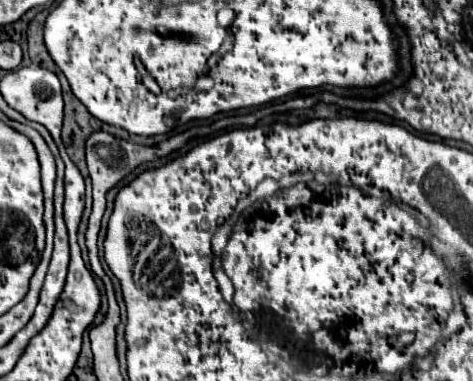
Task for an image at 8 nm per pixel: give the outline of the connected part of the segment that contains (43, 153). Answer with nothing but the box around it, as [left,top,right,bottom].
[26,128,54,206]

